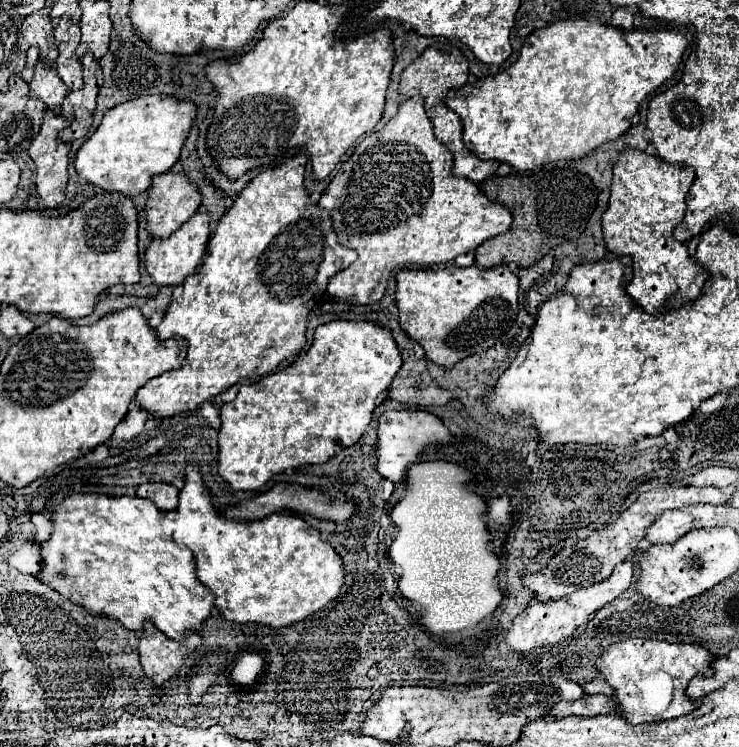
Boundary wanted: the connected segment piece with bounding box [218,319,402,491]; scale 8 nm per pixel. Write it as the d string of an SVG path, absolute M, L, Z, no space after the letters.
M330 321L316 329L314 343L308 353L288 367L266 375L260 381L244 383L234 401L220 409L222 427L218 433L218 471L234 489L256 491L276 473L288 467L322 465L338 455L338 449L354 445L366 431L378 397L390 387L394 375L402 367L402 357L390 329L370 321Z

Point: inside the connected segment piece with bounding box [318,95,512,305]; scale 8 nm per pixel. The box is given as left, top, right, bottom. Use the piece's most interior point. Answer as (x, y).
(395, 200)

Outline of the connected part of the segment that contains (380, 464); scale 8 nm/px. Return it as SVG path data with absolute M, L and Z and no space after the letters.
M394 409L386 411L378 419L378 445L376 445L376 471L392 481L392 483L402 483L406 479L408 467L420 459L420 455L436 445L446 445L452 441L450 431L444 427L444 423L422 409Z

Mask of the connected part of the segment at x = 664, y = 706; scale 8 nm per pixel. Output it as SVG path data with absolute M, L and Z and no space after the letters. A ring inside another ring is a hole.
M626 639L610 645L606 649L606 657L598 657L594 665L604 675L606 683L614 689L612 699L622 711L622 717L632 725L640 725L662 719L676 719L690 713L696 703L686 697L686 687L694 675L710 675L712 661L714 657L700 645Z

